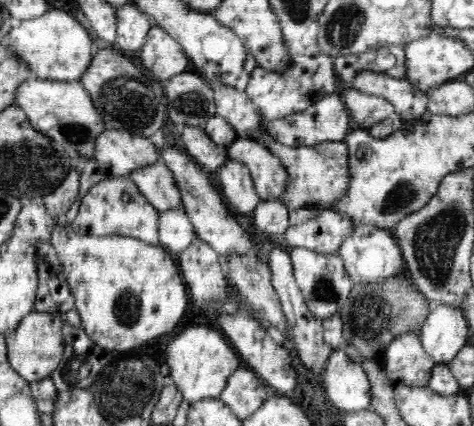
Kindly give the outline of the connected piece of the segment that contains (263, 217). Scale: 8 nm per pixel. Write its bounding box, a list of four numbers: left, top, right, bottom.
[254,199,289,241]

